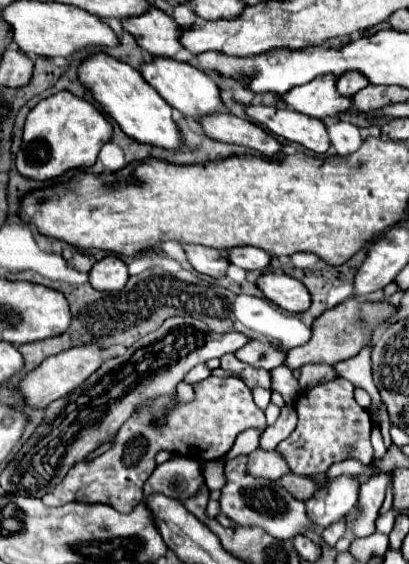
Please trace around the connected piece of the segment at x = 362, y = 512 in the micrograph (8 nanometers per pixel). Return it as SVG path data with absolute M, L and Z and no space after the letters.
M391 473L377 475L359 487L357 505L345 517L347 533L353 537L367 537L375 531L375 519L379 515L379 507L383 505L387 485L391 481Z

